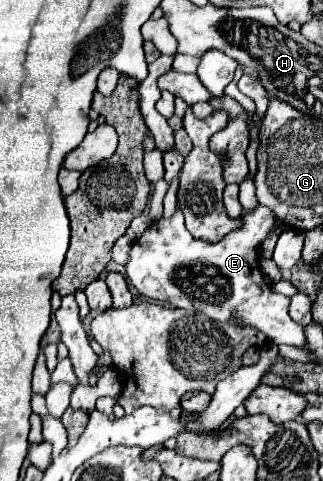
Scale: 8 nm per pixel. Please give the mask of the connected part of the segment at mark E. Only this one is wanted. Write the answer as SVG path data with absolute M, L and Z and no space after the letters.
M257 205L253 211L243 213L239 229L225 235L219 243L207 245L205 241L191 237L185 229L183 213L177 207L169 219L161 217L153 221L133 243L125 273L131 285L153 301L201 311L219 323L237 319L237 323L261 331L271 343L301 347L305 345L305 333L287 313L289 299L271 291L259 267L259 245L269 233L283 233L283 229L285 225L269 207Z

